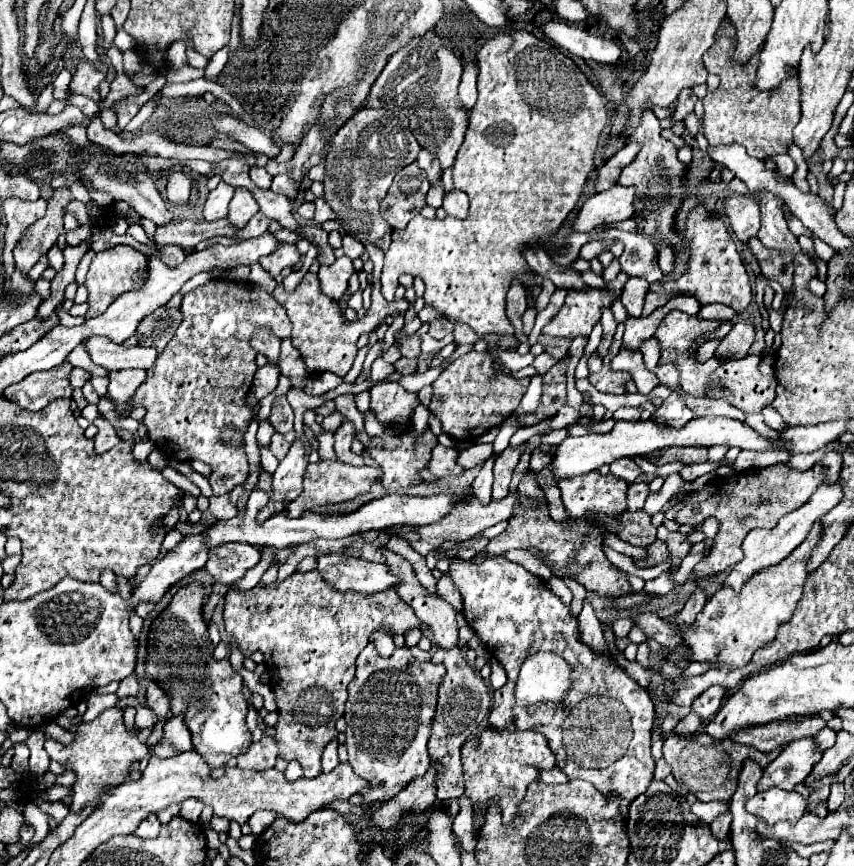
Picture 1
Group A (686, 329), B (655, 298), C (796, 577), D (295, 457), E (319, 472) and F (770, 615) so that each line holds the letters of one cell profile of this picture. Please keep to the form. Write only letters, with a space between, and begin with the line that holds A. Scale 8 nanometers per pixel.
A
B
C F
D
E

